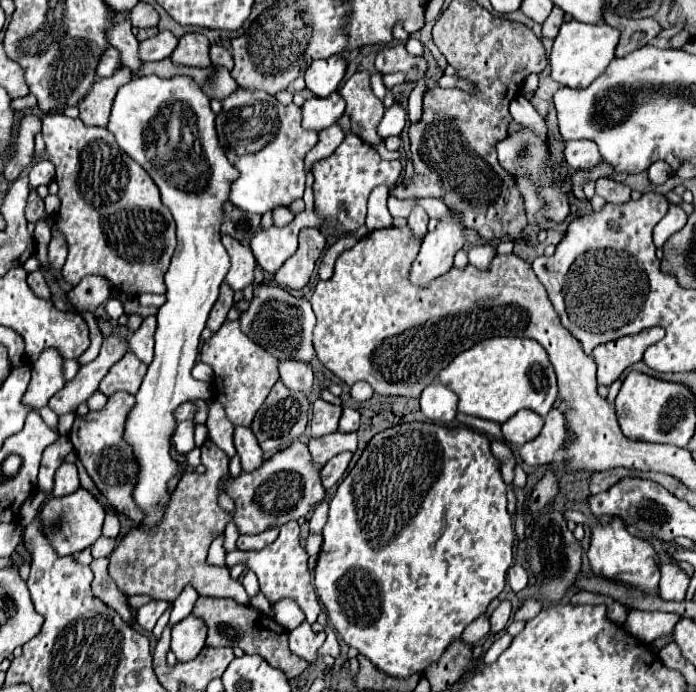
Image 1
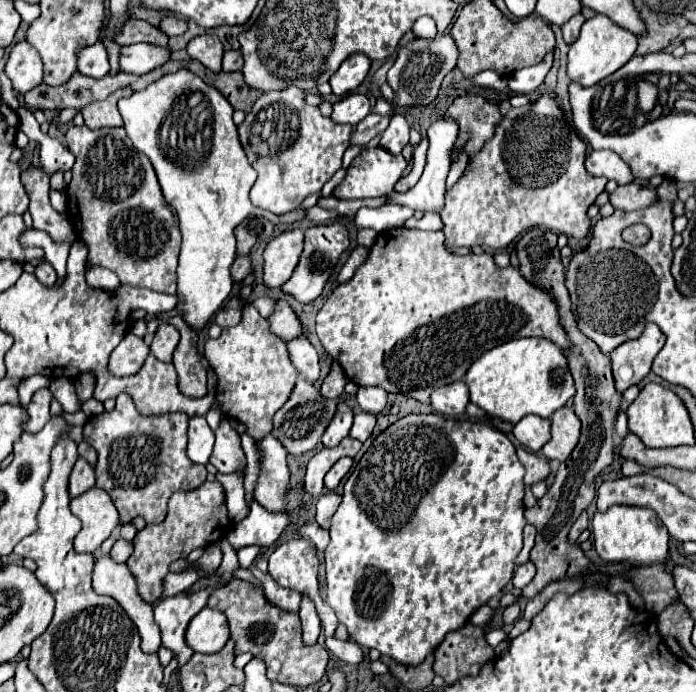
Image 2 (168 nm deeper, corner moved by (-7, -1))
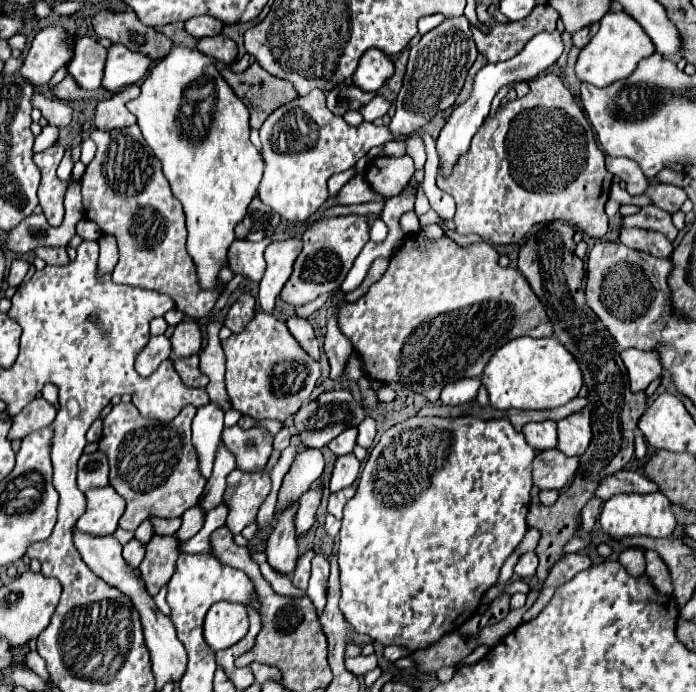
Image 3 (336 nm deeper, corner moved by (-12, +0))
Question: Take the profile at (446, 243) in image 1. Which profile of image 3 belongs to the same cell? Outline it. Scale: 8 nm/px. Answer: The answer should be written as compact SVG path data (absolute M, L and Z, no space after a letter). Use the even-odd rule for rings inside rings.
M544 74L544 76L538 76L534 78L532 82L532 88L530 92L524 96L524 98L516 98L504 106L498 108L498 112L494 114L492 120L484 122L480 126L480 130L474 134L472 138L472 144L470 144L470 150L458 158L456 166L454 166L454 172L448 176L448 178L442 178L438 176L436 184L440 190L448 192L454 200L456 200L456 214L454 214L454 230L458 234L478 234L484 242L490 242L490 244L516 244L520 242L534 224L540 224L540 222L552 222L552 220L560 220L560 222L566 222L566 224L572 224L576 226L578 230L582 230L586 236L590 238L602 238L606 232L608 232L608 216L604 214L604 204L608 200L608 194L610 194L610 184L612 184L612 174L606 172L604 168L604 152L598 148L596 140L594 140L594 132L592 132L592 126L590 122L586 120L584 112L580 110L580 106L574 102L574 96L570 94L570 90L564 86L562 78L558 74Z

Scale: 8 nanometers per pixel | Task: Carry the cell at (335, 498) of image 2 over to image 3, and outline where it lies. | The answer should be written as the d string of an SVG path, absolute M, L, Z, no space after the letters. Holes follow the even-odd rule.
M350 486L350 488L344 488L344 490L340 490L340 492L336 492L336 494L330 494L330 498L328 498L328 512L334 516L334 518L342 518L342 508L344 508L344 504L354 496L354 486Z

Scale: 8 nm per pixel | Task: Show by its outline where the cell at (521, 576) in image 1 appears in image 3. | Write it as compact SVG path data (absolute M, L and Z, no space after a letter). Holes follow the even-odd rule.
M528 552L528 554L524 554L524 556L518 560L514 572L516 572L522 580L530 580L530 578L536 574L536 568L538 568L538 556L536 556L534 552Z

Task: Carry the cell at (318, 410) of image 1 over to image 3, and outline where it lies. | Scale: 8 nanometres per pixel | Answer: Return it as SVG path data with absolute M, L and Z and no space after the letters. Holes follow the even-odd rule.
M352 426L352 428L346 428L342 434L338 434L330 444L328 448L336 454L336 456L342 456L342 454L350 454L352 448L356 446L356 436L358 436L358 430Z

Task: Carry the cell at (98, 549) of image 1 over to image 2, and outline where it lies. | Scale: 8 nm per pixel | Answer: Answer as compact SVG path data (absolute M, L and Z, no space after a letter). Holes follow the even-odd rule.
M119 539L111 549L111 559L117 561L117 563L125 563L131 557L131 553L133 553L133 543Z

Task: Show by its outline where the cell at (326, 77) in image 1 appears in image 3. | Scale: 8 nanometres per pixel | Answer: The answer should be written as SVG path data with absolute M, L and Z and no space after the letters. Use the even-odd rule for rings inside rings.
M372 48L364 52L364 58L360 58L360 64L352 74L352 82L358 88L364 88L364 92L376 92L392 74L394 74L392 60L384 52Z

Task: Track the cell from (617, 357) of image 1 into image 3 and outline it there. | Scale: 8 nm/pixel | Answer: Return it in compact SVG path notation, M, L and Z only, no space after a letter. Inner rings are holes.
M626 348L620 352L620 356L628 370L632 392L642 392L652 380L660 378L660 372L662 372L660 354L656 354L654 350Z

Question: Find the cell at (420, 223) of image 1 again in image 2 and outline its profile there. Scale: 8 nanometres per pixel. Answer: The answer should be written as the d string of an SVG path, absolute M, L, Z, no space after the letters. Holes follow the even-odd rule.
M443 117L443 119L437 119L429 129L427 129L427 137L429 137L429 151L427 151L427 165L425 165L425 171L419 179L419 183L407 191L407 193L389 193L387 195L387 201L385 203L397 203L397 205L405 205L405 207L413 207L415 211L441 211L443 207L443 197L445 197L445 179L447 179L447 173L451 169L451 153L455 149L455 143L457 143L457 137L459 137L459 125L453 117Z

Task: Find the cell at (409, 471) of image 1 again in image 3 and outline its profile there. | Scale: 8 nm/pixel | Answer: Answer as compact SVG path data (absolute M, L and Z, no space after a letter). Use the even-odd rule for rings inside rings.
M412 416L392 428L388 428L378 444L370 450L370 456L360 474L356 494L344 506L344 518L338 542L338 568L340 568L340 610L348 624L358 632L370 636L374 642L384 646L402 646L410 652L424 650L436 644L442 636L456 632L480 606L482 596L488 588L496 586L500 568L506 558L516 550L528 532L526 512L532 490L532 460L536 452L528 446L522 432L516 432L508 420L480 420L472 416L462 418L440 418L440 416Z

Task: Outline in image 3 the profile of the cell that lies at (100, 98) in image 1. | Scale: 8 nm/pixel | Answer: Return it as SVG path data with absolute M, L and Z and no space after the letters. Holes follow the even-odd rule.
M132 84L132 86L118 90L110 98L100 100L98 106L96 106L96 114L94 114L96 128L98 130L112 130L112 128L132 126L136 122L136 116L128 112L126 102L136 98L138 94L140 94L140 86Z

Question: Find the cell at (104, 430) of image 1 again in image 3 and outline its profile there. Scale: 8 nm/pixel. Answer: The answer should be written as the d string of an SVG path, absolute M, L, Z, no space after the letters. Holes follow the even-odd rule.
M128 402L116 404L110 414L102 420L104 430L100 438L100 452L108 456L110 464L110 486L126 500L126 512L120 518L120 528L134 532L140 522L144 522L148 516L158 516L158 518L180 518L184 510L192 508L198 504L206 480L198 470L198 458L194 452L194 446L190 442L190 424L196 414L194 406L186 406L172 422L156 422L140 416L138 408Z

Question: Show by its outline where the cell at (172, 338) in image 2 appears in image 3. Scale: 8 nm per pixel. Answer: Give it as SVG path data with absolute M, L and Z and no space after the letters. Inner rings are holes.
M182 320L170 338L172 342L172 354L174 358L188 358L192 354L198 354L202 348L202 334L196 322Z

